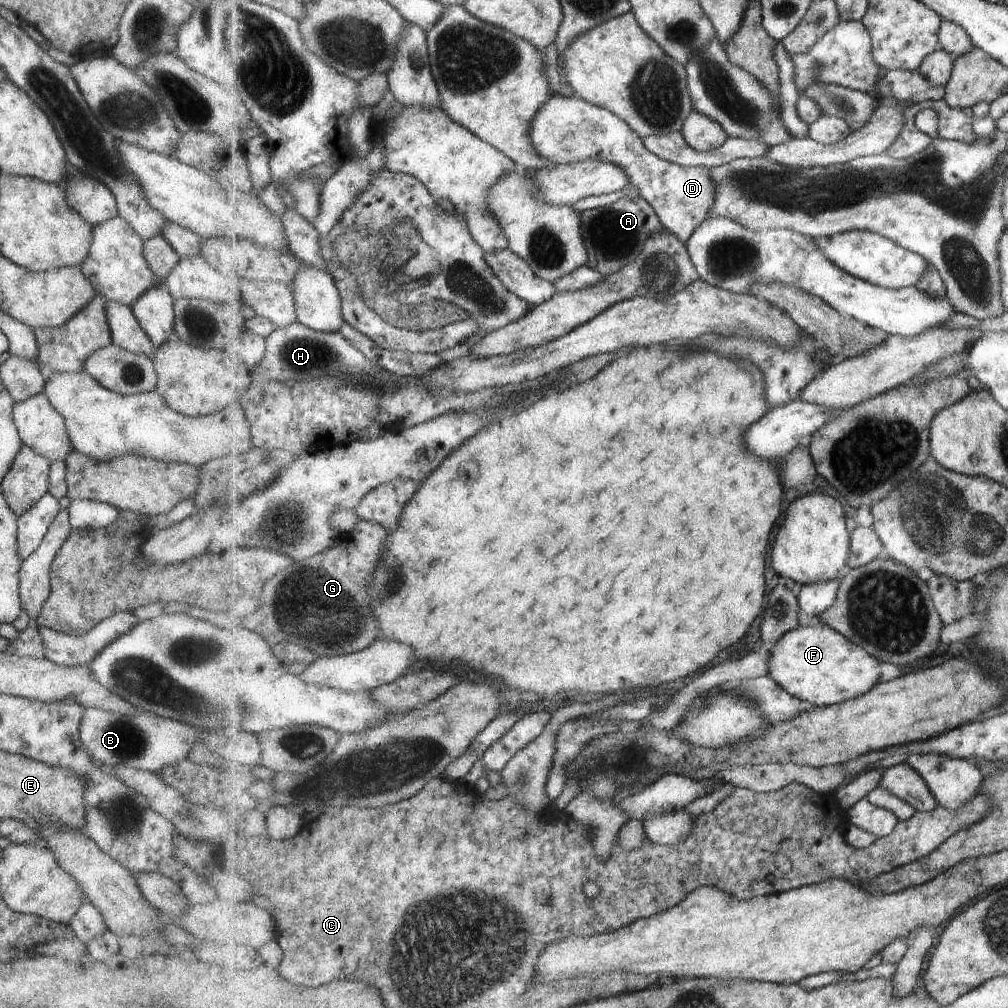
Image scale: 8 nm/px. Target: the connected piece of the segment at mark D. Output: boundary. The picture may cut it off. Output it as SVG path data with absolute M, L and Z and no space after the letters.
M553 95L535 114L530 140L538 154L551 163L565 165L595 159L622 167L632 184L640 189L640 196L658 215L657 224L672 231L685 244L715 207L718 191L711 169L704 165L683 167L656 156L618 115L579 96Z

